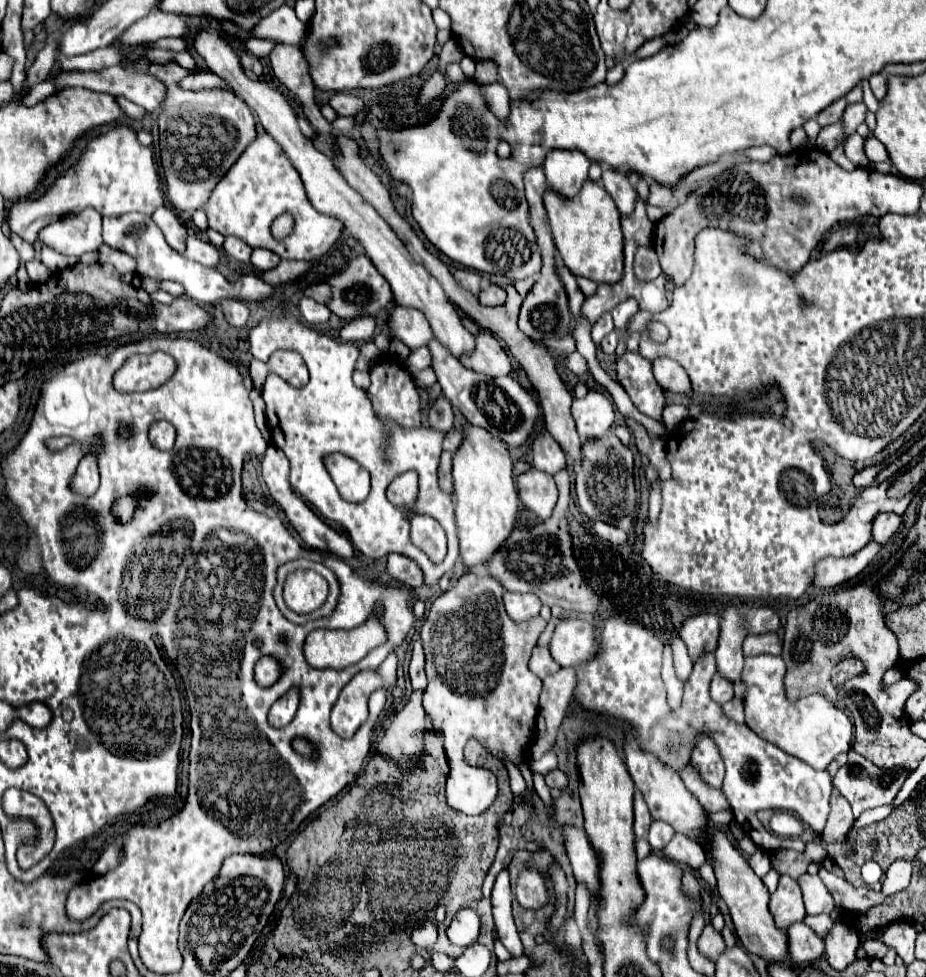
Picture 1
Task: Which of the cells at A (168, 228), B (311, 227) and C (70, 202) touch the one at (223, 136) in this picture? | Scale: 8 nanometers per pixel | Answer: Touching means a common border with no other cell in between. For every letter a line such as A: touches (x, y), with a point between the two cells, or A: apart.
A: touches (173, 208)
B: touches (229, 168)
C: touches (165, 191)

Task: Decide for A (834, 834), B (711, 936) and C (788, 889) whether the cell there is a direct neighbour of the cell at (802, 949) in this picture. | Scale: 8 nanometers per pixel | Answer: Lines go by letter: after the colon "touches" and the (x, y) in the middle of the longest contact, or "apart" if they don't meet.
A: apart
B: apart
C: touches (794, 923)

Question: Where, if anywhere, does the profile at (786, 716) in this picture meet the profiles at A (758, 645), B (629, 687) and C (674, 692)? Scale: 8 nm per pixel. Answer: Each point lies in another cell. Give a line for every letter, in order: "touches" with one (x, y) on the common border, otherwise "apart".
A: touches (762, 653)
B: touches (782, 750)
C: apart

